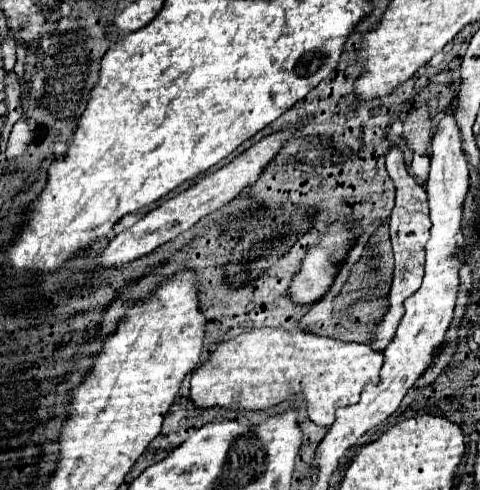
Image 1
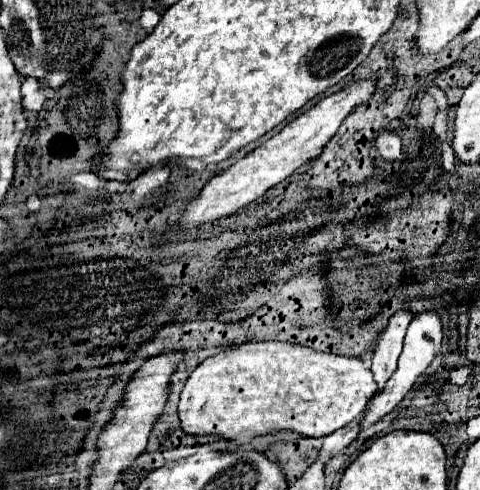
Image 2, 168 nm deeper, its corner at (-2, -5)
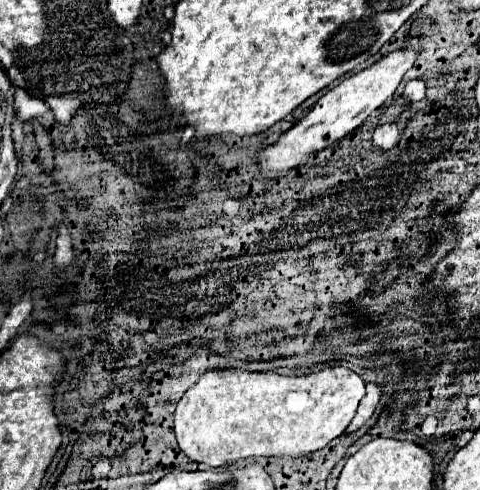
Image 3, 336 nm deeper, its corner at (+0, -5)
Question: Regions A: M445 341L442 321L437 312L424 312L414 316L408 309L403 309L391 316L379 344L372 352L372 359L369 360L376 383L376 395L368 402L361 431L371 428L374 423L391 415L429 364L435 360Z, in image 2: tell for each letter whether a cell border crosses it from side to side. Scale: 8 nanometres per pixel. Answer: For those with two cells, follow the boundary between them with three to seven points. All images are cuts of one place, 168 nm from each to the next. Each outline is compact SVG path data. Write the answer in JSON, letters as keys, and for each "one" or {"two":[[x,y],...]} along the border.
{"A":{"two":[[413,315],[405,332],[397,365],[387,379],[384,389],[376,394]]}}

